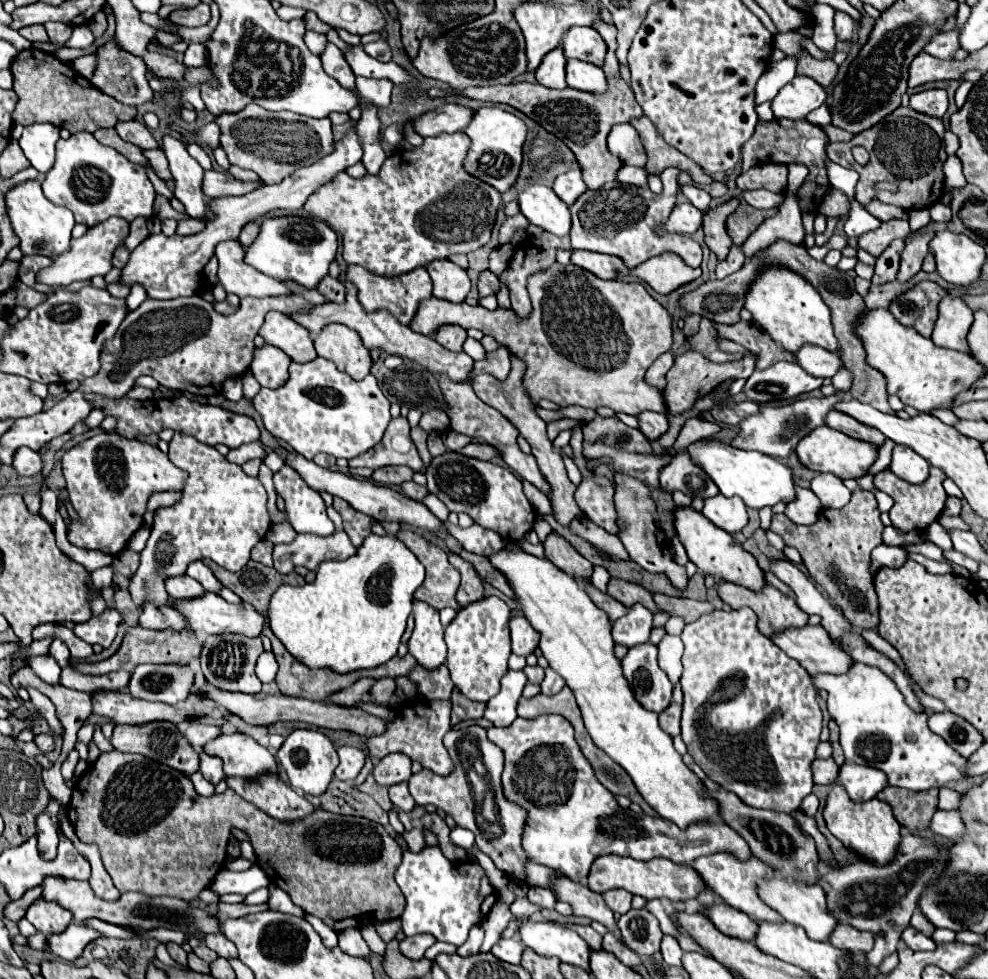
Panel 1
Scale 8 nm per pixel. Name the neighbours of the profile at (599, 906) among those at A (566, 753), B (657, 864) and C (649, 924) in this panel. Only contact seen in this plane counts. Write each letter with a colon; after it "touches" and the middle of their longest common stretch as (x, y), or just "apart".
A: touches (572, 877)
B: touches (591, 888)
C: touches (617, 928)

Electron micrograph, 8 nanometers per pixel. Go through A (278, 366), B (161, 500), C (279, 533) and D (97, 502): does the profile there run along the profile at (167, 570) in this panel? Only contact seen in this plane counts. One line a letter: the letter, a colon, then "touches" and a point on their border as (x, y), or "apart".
A: apart
B: touches (169, 506)
C: touches (267, 530)
D: touches (180, 468)

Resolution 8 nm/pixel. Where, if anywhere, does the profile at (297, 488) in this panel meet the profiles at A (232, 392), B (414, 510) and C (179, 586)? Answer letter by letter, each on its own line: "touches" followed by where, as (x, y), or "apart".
A: apart
B: touches (301, 478)
C: apart

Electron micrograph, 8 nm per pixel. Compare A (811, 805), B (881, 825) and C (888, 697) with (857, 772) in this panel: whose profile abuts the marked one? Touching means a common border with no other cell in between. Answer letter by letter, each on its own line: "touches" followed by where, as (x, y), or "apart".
A: apart
B: touches (850, 797)
C: touches (871, 767)

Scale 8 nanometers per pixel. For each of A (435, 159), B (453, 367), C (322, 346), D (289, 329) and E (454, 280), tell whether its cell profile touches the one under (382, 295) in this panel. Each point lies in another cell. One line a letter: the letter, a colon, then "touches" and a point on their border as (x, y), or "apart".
A: touches (384, 275)
B: touches (377, 308)
C: apart
D: apart
E: touches (431, 280)

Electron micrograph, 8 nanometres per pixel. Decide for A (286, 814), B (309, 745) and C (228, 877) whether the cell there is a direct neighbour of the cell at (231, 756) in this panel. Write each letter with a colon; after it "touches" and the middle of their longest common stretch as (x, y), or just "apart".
A: touches (253, 778)
B: touches (278, 764)
C: apart

